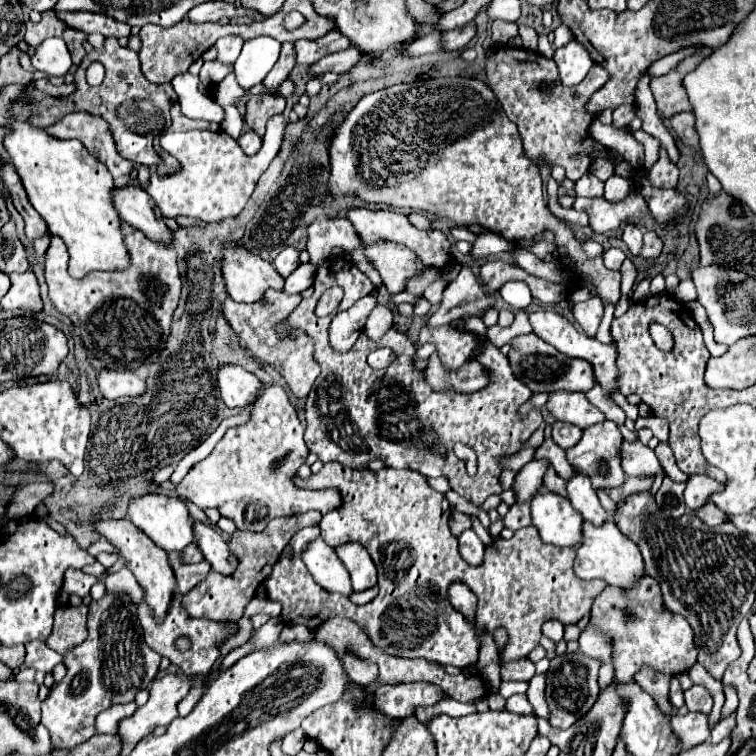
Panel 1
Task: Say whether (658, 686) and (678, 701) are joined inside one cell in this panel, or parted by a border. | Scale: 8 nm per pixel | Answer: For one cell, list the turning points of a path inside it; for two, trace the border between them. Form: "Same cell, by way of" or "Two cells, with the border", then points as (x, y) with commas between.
Two cells, with the border (672, 676), (672, 680), (670, 681), (669, 693), (667, 694), (667, 700), (670, 700), (670, 703), (674, 706), (674, 709), (676, 711)

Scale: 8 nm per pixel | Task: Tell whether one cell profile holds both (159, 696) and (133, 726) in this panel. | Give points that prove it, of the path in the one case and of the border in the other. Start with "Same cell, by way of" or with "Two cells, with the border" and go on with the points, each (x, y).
Same cell, by way of (145, 713)

